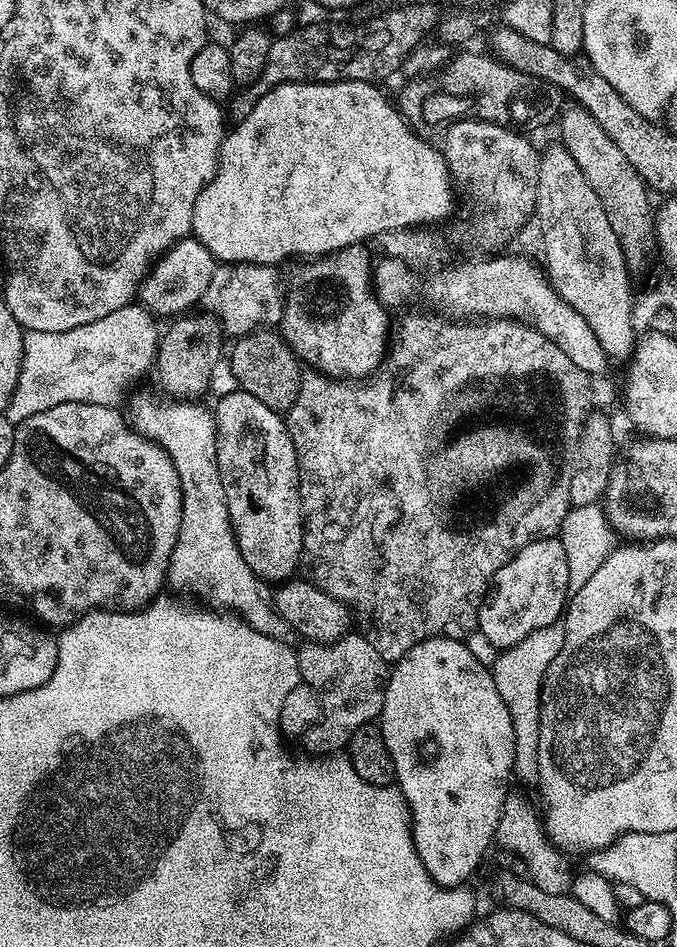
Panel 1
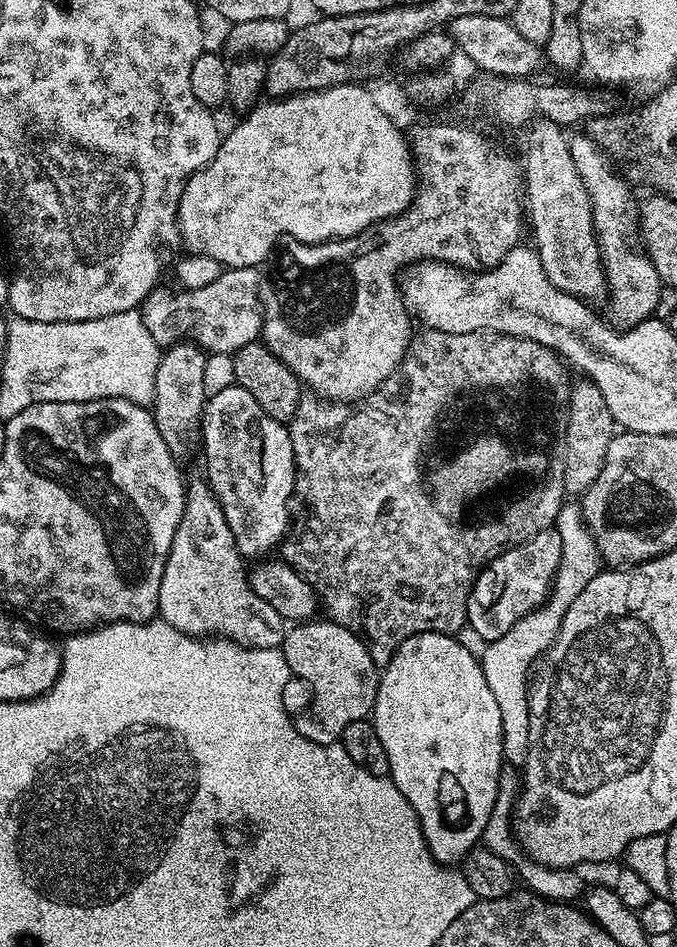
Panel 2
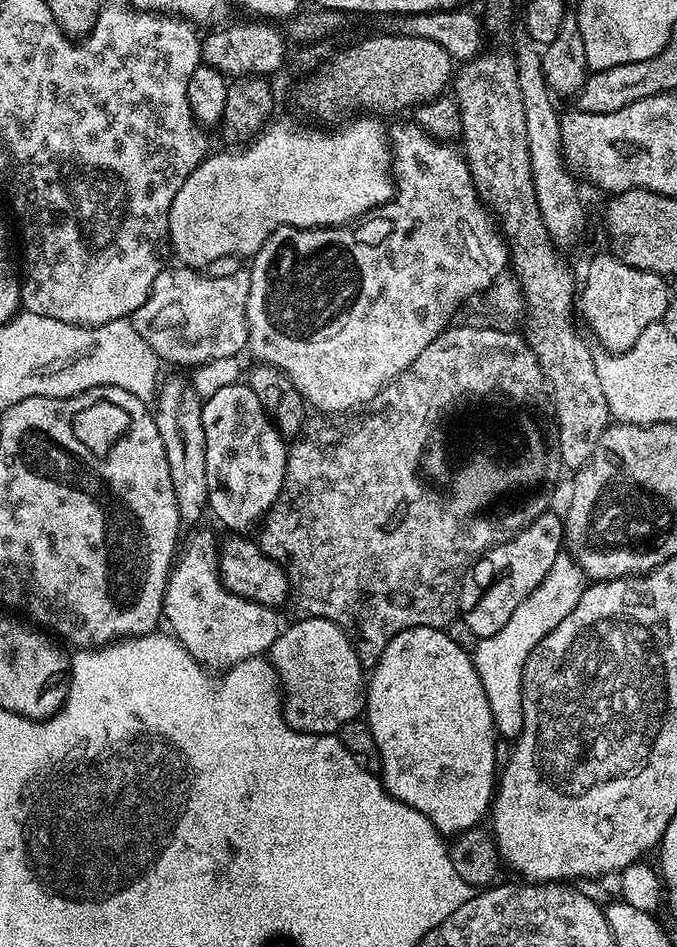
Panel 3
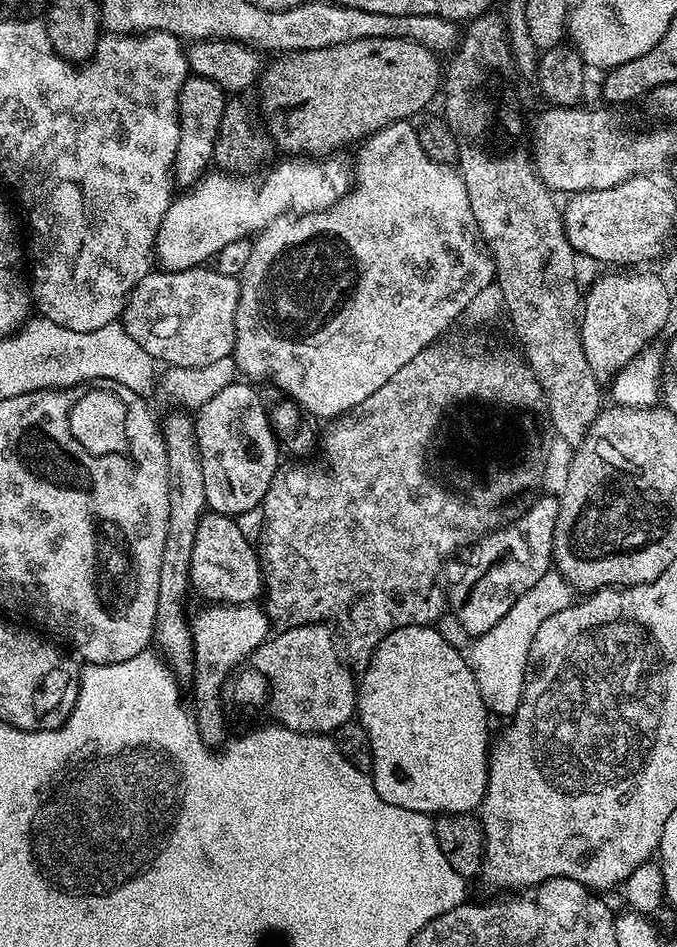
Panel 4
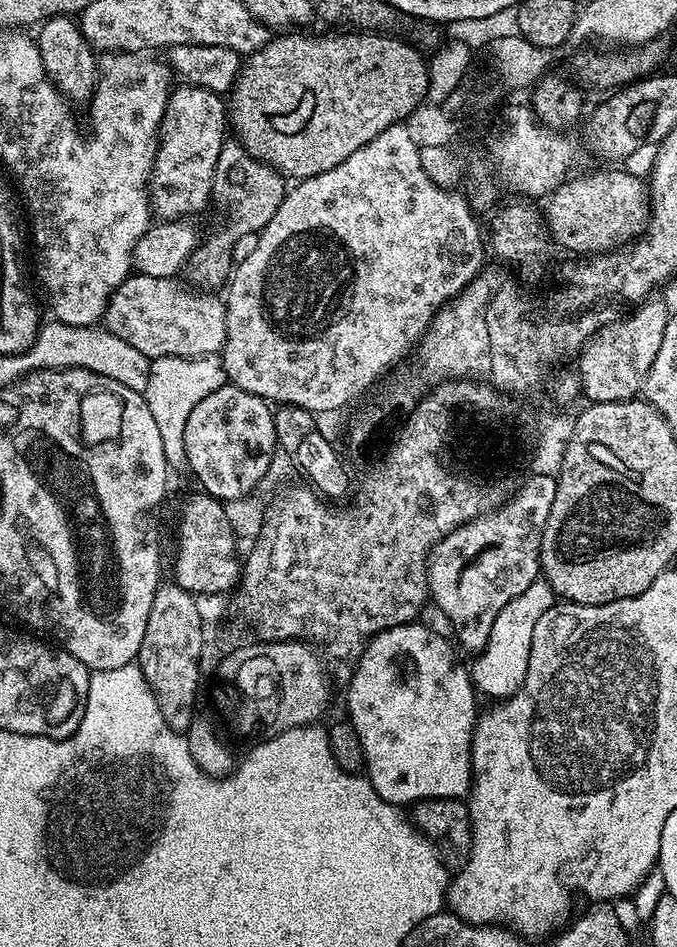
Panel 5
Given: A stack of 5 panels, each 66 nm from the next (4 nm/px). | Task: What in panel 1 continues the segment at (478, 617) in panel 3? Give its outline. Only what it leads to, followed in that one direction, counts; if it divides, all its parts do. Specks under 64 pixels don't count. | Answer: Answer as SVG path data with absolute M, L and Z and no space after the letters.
M556 536L535 540L496 571L492 587L480 608L478 631L486 634L498 650L512 648L522 638L557 623L570 599L570 566L566 566L566 550Z

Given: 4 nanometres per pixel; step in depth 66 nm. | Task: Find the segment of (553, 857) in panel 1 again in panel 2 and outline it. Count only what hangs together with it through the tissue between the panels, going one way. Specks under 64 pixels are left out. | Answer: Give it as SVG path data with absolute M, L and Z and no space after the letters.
M504 761L499 768L498 795L494 802L494 809L486 824L486 830L481 836L483 847L497 854L514 867L517 877L529 887L533 895L538 895L555 903L569 903L577 901L587 889L587 886L613 887L620 877L623 865L617 861L592 862L582 869L577 868L552 868L538 863L535 859L523 852L519 841L514 835L515 802L522 786L522 774L517 765Z

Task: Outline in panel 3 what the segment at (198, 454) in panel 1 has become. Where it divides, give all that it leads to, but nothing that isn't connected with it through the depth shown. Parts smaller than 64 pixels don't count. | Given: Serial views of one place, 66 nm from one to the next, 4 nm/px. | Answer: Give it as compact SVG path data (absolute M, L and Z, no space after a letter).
M197 527L183 541L178 555L168 573L168 585L164 591L163 619L168 620L171 635L179 640L180 645L199 660L201 666L209 670L227 670L233 668L240 660L249 660L251 656L264 656L272 644L280 637L282 623L276 615L277 609L267 608L253 600L242 598L228 589L220 578L220 557L218 555L218 540L208 528Z

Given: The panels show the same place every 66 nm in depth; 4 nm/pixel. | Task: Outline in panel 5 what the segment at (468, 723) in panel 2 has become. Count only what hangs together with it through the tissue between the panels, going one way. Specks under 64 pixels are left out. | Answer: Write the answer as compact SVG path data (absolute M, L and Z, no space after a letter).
M413 622L394 626L385 632L379 632L363 645L358 659L355 661L356 669L352 672L352 681L348 684L348 716L347 719L358 730L358 738L362 738L362 750L368 781L378 790L378 794L386 802L397 806L415 805L417 800L433 800L434 798L450 798L459 800L467 797L472 790L472 731L476 728L478 719L478 693L472 687L472 677L469 669L460 665L456 657L457 649L450 643L449 637L434 634L425 624Z

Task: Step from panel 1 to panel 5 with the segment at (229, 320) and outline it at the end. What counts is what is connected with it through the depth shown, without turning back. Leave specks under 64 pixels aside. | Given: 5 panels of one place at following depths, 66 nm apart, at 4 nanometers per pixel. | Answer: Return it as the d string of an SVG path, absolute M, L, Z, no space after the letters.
M130 274L114 290L104 312L103 327L150 358L215 356L226 342L226 303L215 291L189 286L183 279Z

